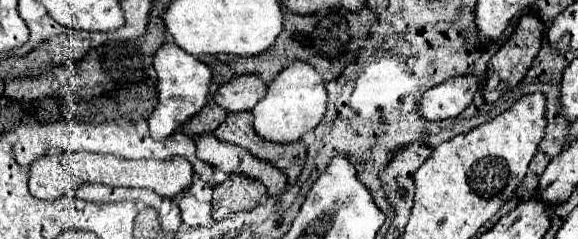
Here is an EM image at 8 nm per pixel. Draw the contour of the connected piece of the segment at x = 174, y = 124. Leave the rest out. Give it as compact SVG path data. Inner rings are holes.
M168 39L154 55L154 69L158 73L158 107L148 119L150 125L150 137L154 141L166 141L180 125L190 121L204 105L206 105L206 95L212 79L212 71L180 49L172 39Z

